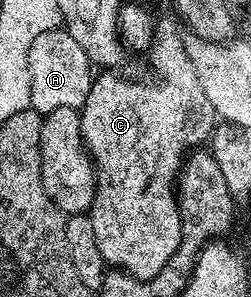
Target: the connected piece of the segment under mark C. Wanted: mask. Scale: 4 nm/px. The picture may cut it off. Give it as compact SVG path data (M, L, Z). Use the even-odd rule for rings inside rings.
M174 18L172 19L161 21L159 19L154 24L154 39L149 50L151 79L126 79L125 76L119 75L123 73L116 73L111 69L104 70L92 78L89 97L85 97L79 111L83 144L87 146L87 152L91 155L91 160L95 162L95 200L89 214L93 221L93 234L97 237L97 249L101 249L101 257L108 268L118 269L138 279L157 277L157 273L161 273L161 269L165 269L169 257L173 257L173 253L177 253L177 249L181 245L181 221L183 220L179 212L177 198L179 168L183 166L183 160L188 153L202 148L210 140L217 126L217 116L213 105L209 105L209 97L205 97L205 89L201 89L201 80L197 77L197 69L193 69L193 61L189 61L184 36L182 34L179 36L180 24Z

